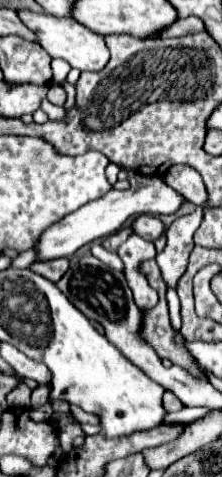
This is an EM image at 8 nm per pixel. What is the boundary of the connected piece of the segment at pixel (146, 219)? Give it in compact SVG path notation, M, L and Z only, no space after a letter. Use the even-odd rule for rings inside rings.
M139 215L135 221L133 221L133 229L137 235L145 237L147 241L157 241L161 235L165 235L165 225L159 217L155 215Z

